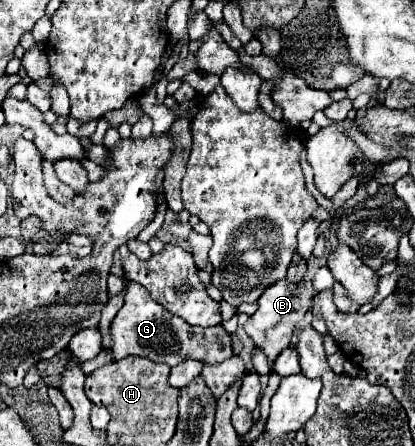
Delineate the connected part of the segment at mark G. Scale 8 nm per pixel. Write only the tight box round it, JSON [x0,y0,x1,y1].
[110,283,232,367]

